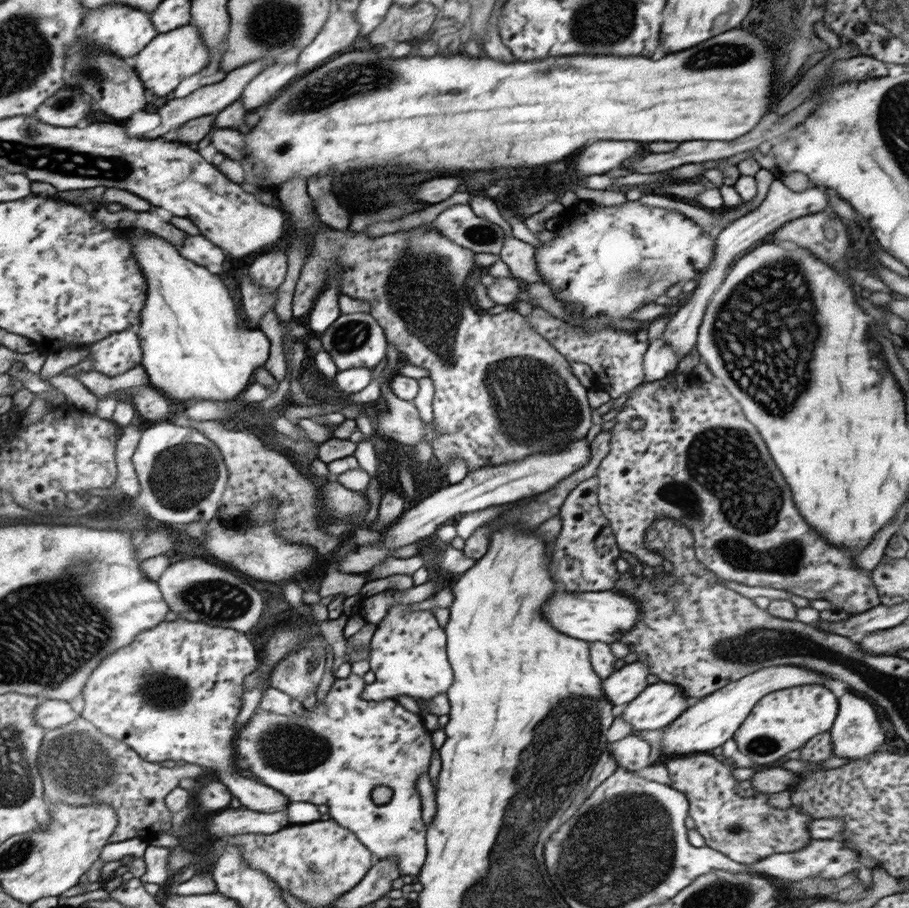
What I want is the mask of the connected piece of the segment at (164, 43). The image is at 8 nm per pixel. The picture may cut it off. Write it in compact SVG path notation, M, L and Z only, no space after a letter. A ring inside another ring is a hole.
M189 24L181 26L181 28L177 28L177 30L158 34L153 41L132 59L131 65L135 68L135 72L138 72L139 78L143 80L147 92L155 92L155 94L157 94L157 96L152 97L166 97L167 94L171 94L185 78L189 78L189 76L201 72L205 66L209 65L209 60L211 60L211 50L207 48L203 36L199 34L199 28L197 28L195 24Z

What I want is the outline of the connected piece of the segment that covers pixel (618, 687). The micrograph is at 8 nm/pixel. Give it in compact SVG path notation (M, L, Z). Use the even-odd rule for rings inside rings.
M639 660L623 665L602 679L602 690L611 704L627 704L647 686L647 666Z

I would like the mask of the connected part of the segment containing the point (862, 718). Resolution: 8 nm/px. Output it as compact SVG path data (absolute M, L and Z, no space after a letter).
M843 694L837 698L837 702L839 702L837 718L834 719L831 730L829 730L831 745L833 745L833 756L846 757L849 761L855 761L880 750L884 744L883 733L879 727L879 720L877 720L873 706L865 702L863 698L857 698L853 694Z

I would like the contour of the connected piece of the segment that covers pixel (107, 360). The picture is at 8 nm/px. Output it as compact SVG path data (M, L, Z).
M136 329L111 334L89 345L89 349L87 359L93 359L94 370L109 377L125 374L143 362L141 337Z

